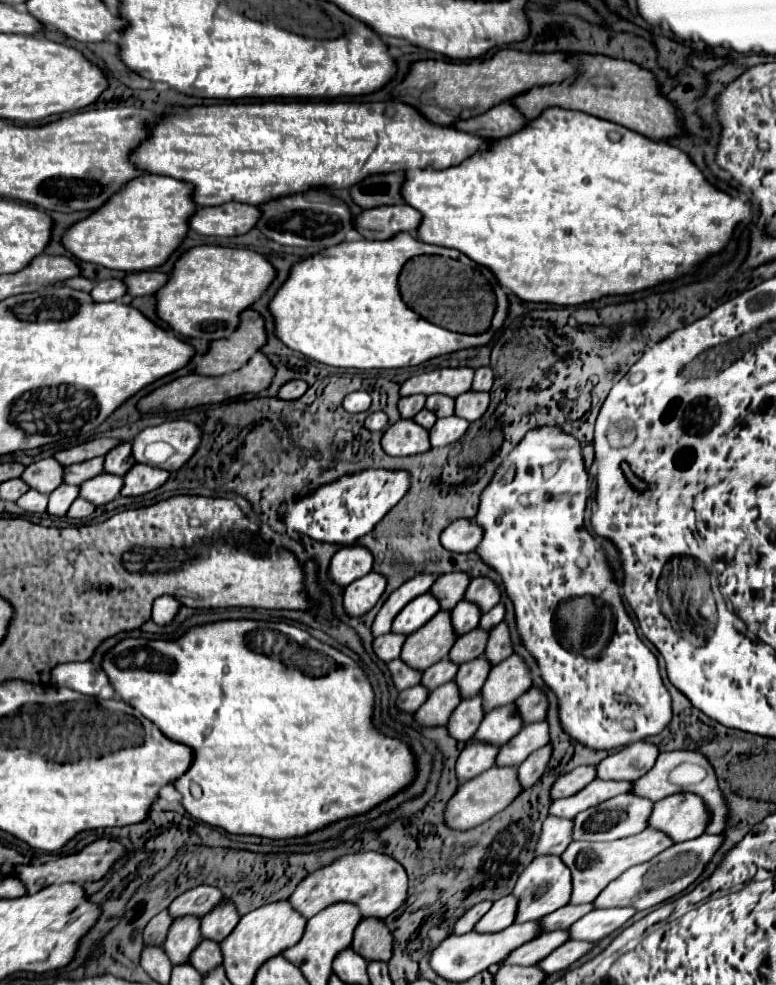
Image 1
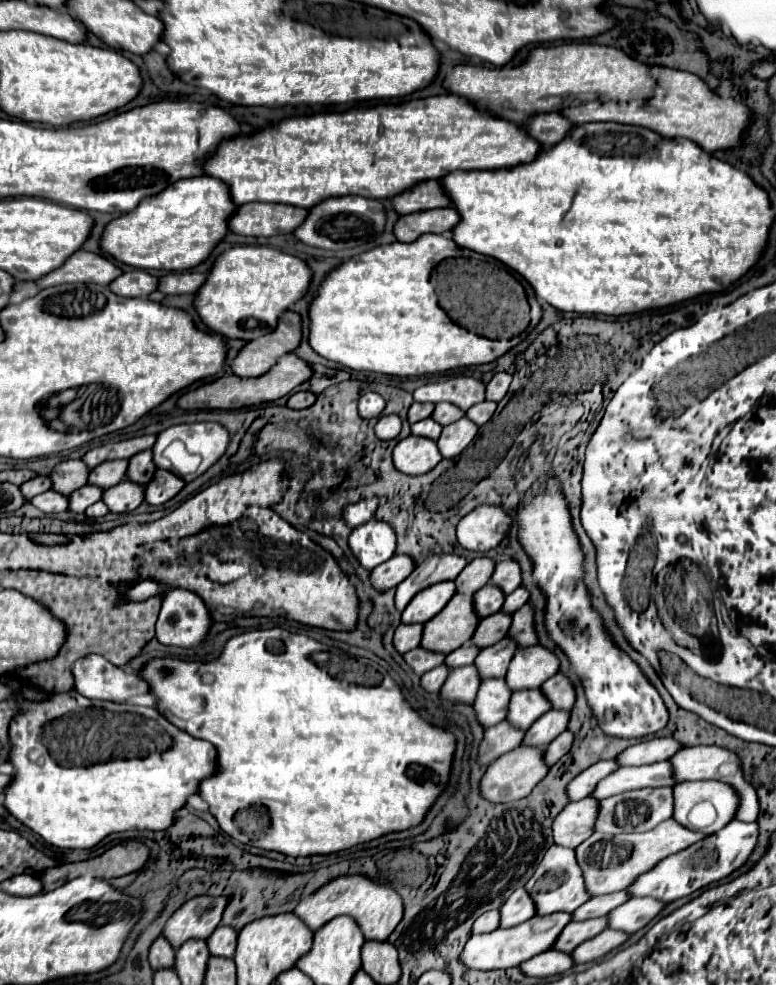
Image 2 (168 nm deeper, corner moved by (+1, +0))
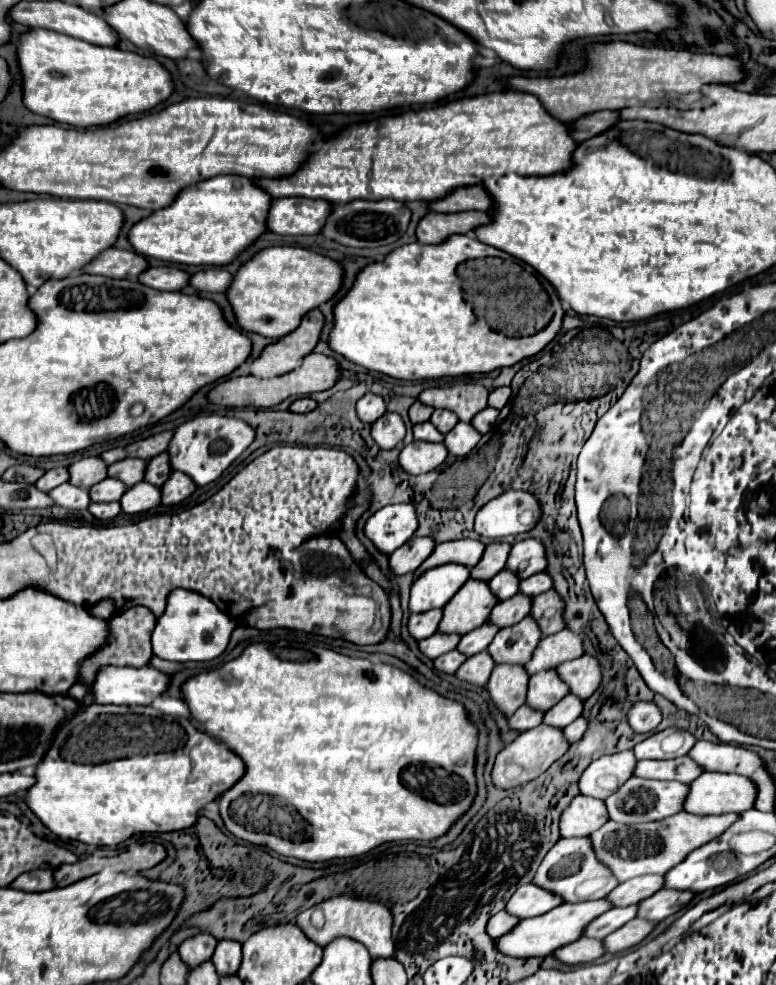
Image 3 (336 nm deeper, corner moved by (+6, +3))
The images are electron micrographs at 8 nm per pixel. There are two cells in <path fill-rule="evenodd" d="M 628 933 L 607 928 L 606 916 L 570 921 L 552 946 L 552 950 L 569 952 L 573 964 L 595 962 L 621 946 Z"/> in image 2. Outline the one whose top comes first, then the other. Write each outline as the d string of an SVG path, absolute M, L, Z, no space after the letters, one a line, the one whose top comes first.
M606 916L599 918L591 918L583 921L570 921L558 939L552 946L552 950L562 951L562 953L572 952L579 944L586 942L586 939L591 939L594 935L606 930L607 919Z
M608 929L594 935L586 942L579 944L572 952L569 952L573 964L595 962L604 958L607 953L621 946L628 938L628 933Z

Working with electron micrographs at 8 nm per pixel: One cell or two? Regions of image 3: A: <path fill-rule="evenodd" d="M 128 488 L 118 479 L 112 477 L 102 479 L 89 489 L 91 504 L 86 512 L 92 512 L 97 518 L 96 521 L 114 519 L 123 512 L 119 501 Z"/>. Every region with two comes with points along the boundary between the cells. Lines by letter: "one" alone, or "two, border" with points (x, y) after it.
A: two, border (118, 501), (94, 501), (91, 503)

